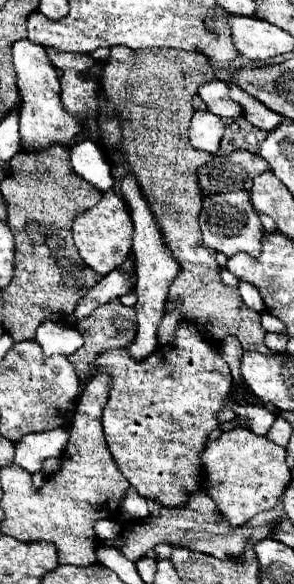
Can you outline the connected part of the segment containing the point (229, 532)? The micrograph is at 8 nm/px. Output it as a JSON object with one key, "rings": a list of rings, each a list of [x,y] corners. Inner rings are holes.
{"rings":[[[193,492],[185,506],[175,506],[175,508],[163,506],[159,518],[147,516],[143,520],[135,520],[131,524],[131,528],[121,532],[121,536],[125,538],[125,544],[119,550],[131,562],[137,562],[143,554],[153,550],[161,542],[171,542],[173,546],[187,546],[191,550],[205,552],[205,554],[211,554],[215,558],[231,558],[233,554],[243,552],[249,530],[229,526],[229,522],[225,522],[225,518],[221,518],[221,514],[219,514],[219,510],[217,510],[217,506],[209,494]]]}

